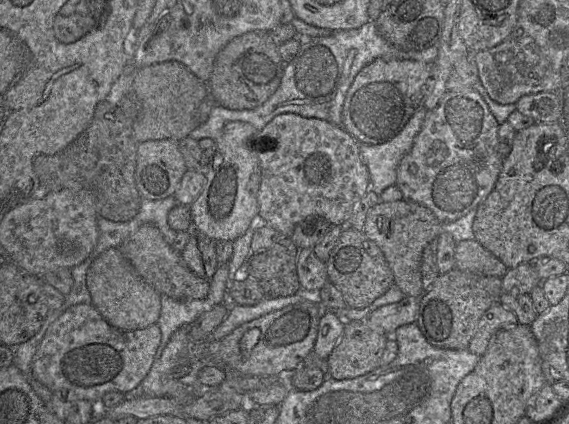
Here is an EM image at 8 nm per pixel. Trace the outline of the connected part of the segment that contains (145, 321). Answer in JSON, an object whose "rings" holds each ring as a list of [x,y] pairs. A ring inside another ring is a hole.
{"rings":[[[108,248],[97,256],[87,271],[86,285],[91,304],[111,326],[119,330],[138,330],[157,324],[161,295],[142,279],[119,248]]]}

